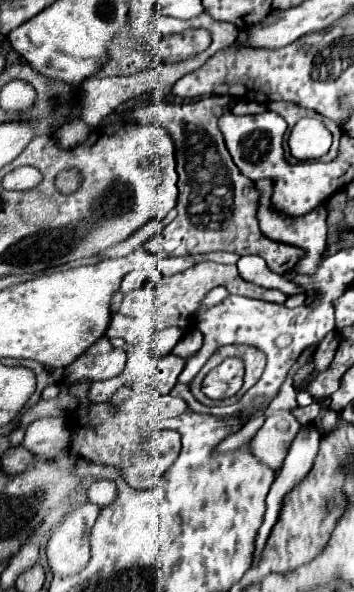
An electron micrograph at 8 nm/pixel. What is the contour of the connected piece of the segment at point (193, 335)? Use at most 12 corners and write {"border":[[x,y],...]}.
{"border":[[188,330],[172,354],[190,358],[202,348],[202,332]]}

